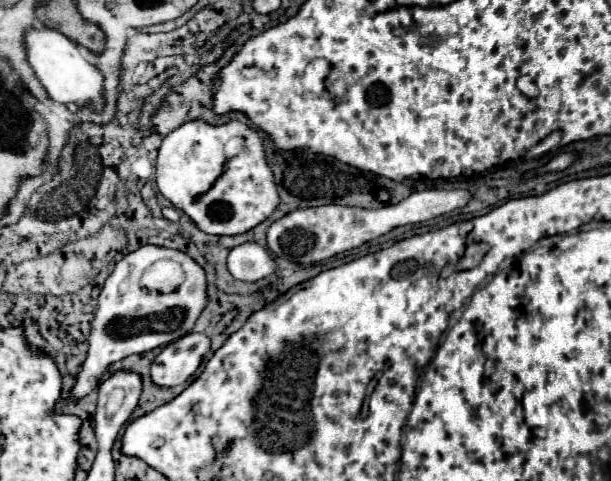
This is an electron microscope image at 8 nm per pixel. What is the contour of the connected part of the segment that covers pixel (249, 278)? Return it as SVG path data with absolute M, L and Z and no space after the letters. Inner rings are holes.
M246 242L236 246L228 256L228 270L234 278L244 282L256 282L272 272L276 272L276 264L272 254L254 242Z

